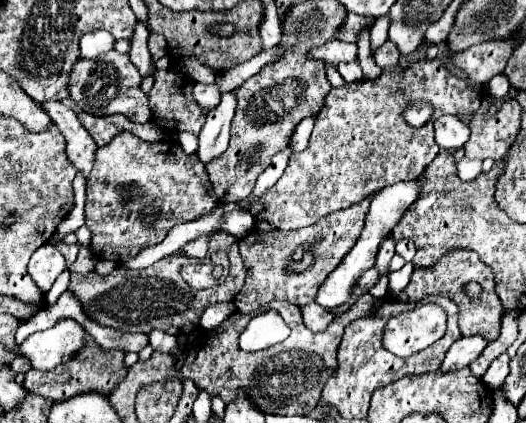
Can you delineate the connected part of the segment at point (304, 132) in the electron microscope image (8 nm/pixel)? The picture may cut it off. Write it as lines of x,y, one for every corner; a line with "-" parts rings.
305,118
305,120
297,126
297,132
295,132
295,136
293,136
293,152
303,150
303,148
299,148
299,142
307,142
307,140
309,140
313,122
315,122
315,118

